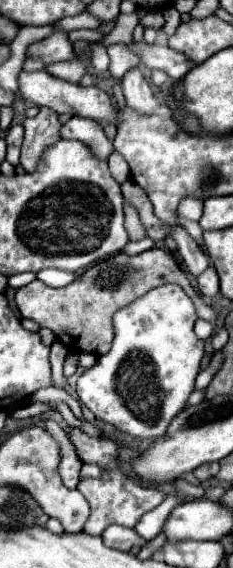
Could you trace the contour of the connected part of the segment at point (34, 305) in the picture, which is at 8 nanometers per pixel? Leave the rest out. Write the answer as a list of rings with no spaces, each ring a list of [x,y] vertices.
[[[160,247],[148,249],[134,257],[128,257],[122,253],[108,257],[92,265],[90,269],[86,269],[74,283],[62,289],[48,287],[40,279],[36,279],[30,285],[16,291],[16,305],[24,319],[32,319],[40,327],[48,327],[56,335],[56,339],[62,345],[66,345],[70,351],[82,351],[82,353],[92,353],[100,357],[106,351],[110,351],[110,345],[112,345],[112,337],[114,337],[112,315],[120,307],[132,303],[136,297],[166,283],[180,285],[186,291],[186,295],[192,299],[196,307],[196,315],[200,319],[214,323],[216,313],[212,311],[212,307],[208,307],[202,301],[202,297],[192,289],[186,273],[178,267],[172,253]]]

